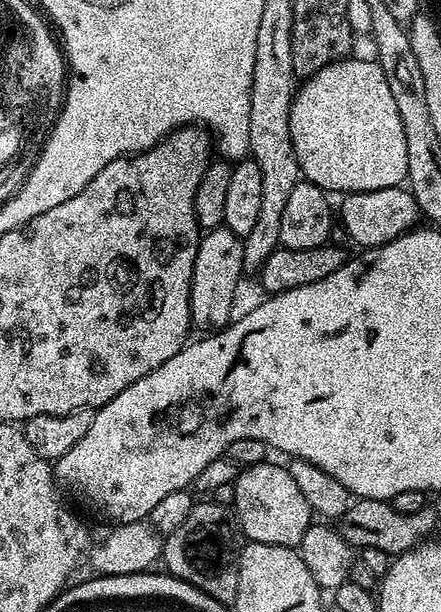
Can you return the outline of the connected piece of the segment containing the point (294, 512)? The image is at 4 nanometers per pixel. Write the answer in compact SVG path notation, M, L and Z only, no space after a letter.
M272 461L256 463L241 469L232 484L235 497L231 507L246 540L280 547L296 548L300 545L314 514L299 485L295 485L295 477L291 477L288 466L281 464L280 467Z

